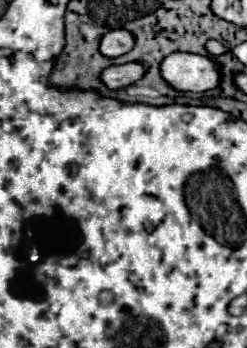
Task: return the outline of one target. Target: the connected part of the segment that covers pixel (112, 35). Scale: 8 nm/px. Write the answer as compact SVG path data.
M114 29L114 31L110 31L110 33L106 33L102 37L102 41L100 41L100 53L104 57L114 59L114 57L120 57L120 55L128 53L132 49L132 45L134 45L134 39L132 39L132 35L128 31Z

